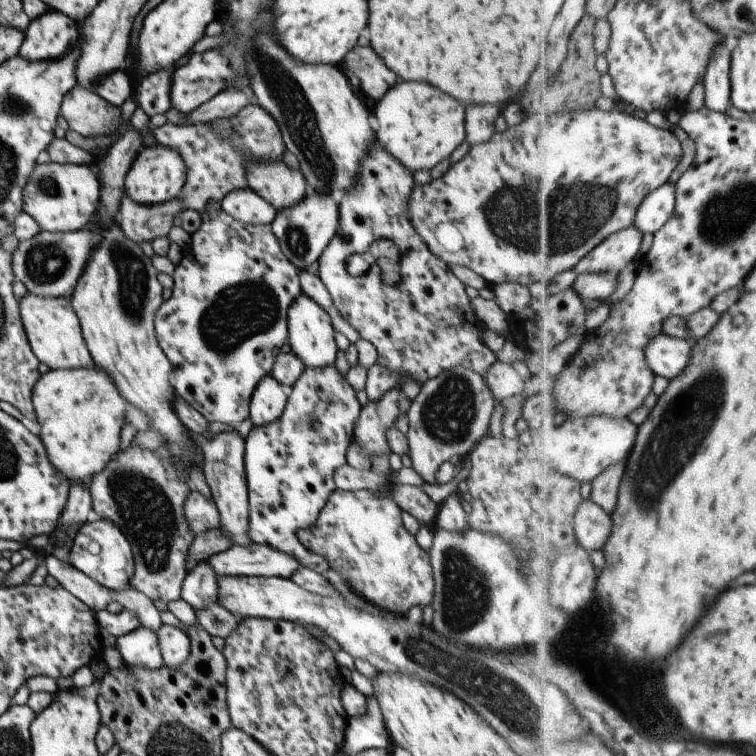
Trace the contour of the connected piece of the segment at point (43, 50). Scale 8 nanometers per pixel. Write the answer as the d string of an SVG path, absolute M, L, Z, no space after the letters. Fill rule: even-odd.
M49 9L42 16L32 19L24 33L25 39L20 47L19 55L29 61L55 61L78 45L78 24L60 11Z

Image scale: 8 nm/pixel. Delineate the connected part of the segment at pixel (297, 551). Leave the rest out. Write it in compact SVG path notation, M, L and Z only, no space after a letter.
M335 364L328 365L322 369L305 367L300 378L298 378L298 380L287 390L287 393L287 401L279 420L268 423L267 425L254 425L245 437L245 471L247 474L246 478L249 490L248 534L252 543L267 544L276 547L278 550L294 555L303 566L323 574L323 572L328 569L327 560L322 555L307 549L297 537L297 532L313 527L317 523L320 510L322 510L322 507L329 499L329 496L337 489L337 484L335 483L333 476L337 469L347 464L347 452L351 439L353 438L353 426L355 425L356 419L359 417L363 406L360 405L360 402L356 397L357 392L352 388L348 379L338 371Z

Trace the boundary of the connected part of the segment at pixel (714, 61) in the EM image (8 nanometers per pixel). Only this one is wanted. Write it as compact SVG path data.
M726 38L726 45L711 58L705 83L707 86L707 105L715 111L726 113L732 104L733 80L731 66L734 41Z

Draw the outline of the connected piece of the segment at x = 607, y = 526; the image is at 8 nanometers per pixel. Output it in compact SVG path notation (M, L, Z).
M593 498L586 499L576 515L575 529L579 541L588 549L603 551L614 530L613 514Z

